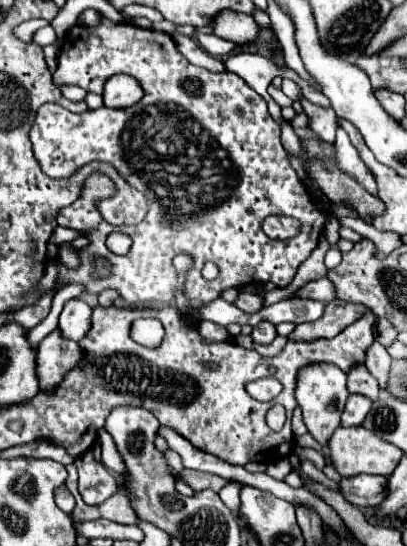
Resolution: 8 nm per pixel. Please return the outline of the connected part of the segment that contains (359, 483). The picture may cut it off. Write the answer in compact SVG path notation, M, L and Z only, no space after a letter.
M355 475L341 479L341 493L357 507L377 507L385 501L387 477L381 475Z

